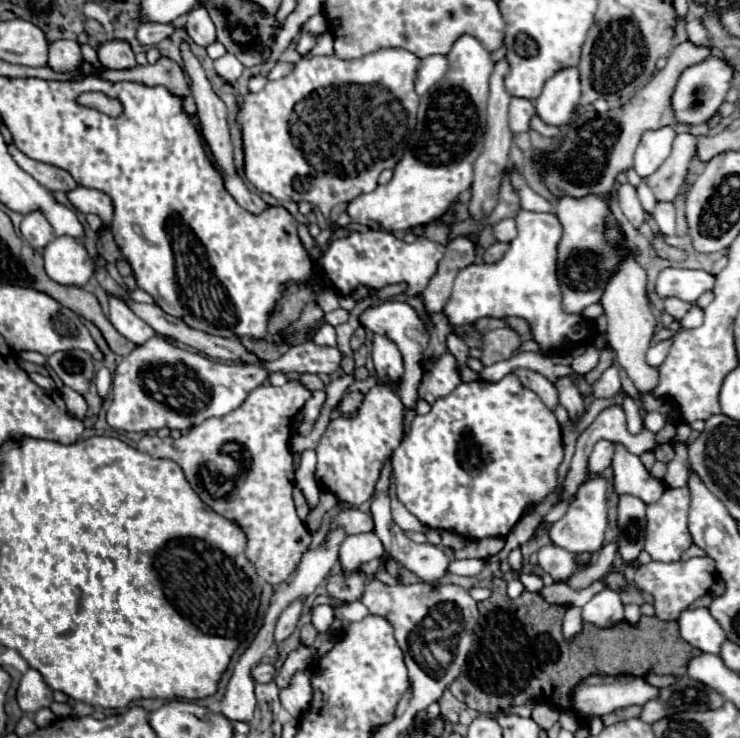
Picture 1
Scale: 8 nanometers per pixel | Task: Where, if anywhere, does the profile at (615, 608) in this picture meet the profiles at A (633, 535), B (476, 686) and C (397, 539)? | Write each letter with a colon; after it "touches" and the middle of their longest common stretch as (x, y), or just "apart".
A: apart
B: touches (602, 627)
C: apart

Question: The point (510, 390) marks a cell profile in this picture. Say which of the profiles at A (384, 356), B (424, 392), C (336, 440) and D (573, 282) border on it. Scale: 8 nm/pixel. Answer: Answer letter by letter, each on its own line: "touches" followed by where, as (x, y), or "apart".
A: apart
B: touches (446, 395)
C: touches (401, 441)
D: apart

